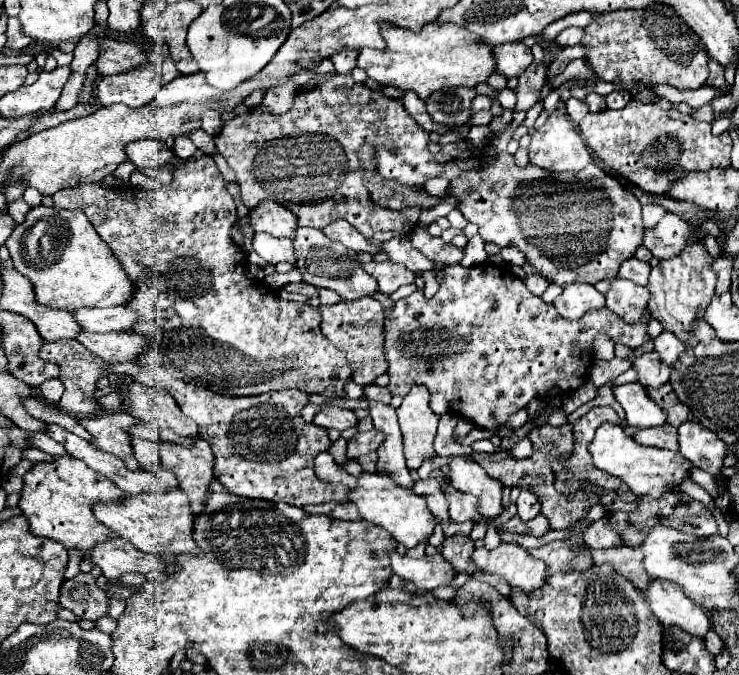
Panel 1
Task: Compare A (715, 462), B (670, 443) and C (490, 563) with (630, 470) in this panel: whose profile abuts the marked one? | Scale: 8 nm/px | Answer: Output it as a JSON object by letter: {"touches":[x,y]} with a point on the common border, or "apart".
{"A":{"touches":[684,457]},"B":{"touches":[653,446]},"C":"apart"}

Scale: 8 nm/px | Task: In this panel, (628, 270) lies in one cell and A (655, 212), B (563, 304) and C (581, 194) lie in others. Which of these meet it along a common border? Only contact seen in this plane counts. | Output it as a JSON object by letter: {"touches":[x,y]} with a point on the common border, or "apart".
{"A":"apart","B":"apart","C":{"touches":[622,262]}}

